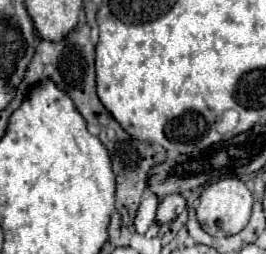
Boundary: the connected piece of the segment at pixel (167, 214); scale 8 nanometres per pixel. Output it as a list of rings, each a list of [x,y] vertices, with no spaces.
[[[170,194],[166,196],[160,206],[158,206],[158,212],[156,212],[156,220],[160,224],[164,222],[172,222],[174,218],[178,218],[180,212],[184,212],[186,208],[186,198],[182,194]]]

